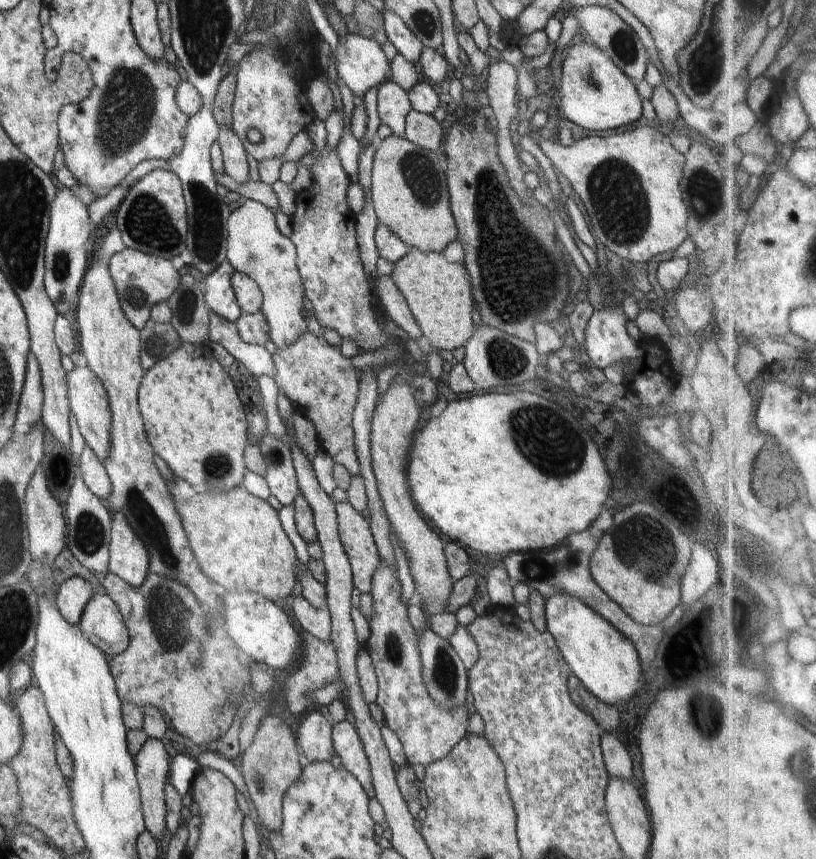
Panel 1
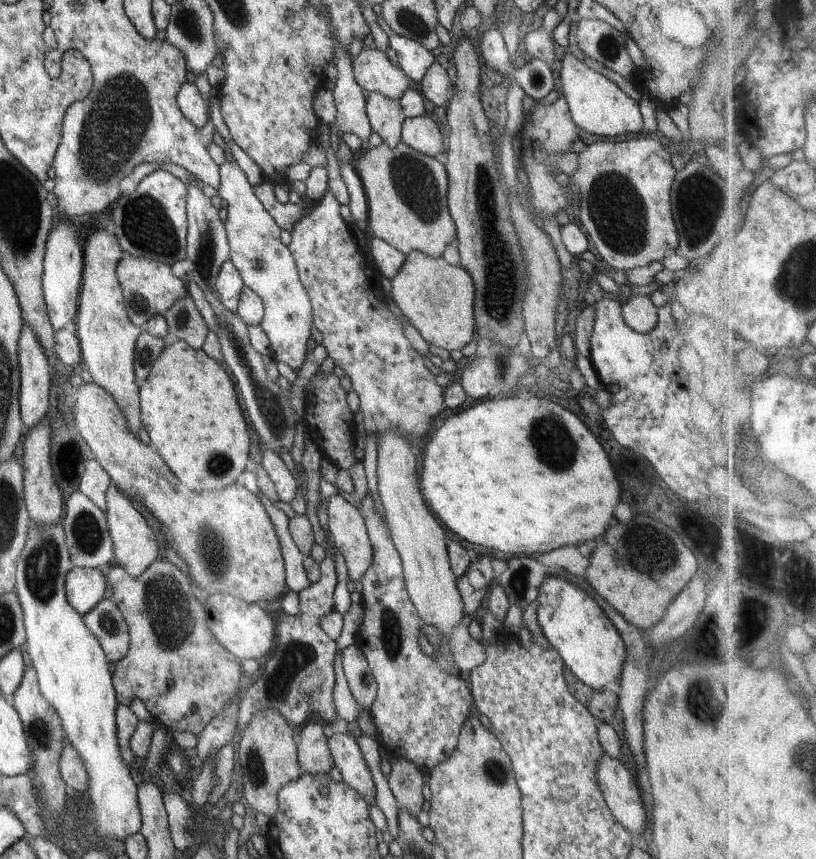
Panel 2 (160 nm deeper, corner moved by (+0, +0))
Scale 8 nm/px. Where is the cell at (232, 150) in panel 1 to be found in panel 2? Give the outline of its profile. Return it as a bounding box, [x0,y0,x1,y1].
[218,160,313,372]

